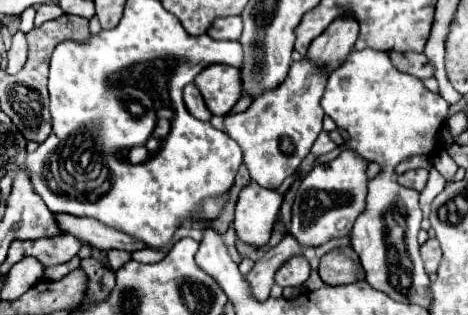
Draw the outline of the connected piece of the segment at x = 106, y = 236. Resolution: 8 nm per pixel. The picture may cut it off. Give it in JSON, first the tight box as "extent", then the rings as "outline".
{"extent":[54,214,144,252],"outline":[[[54,214],[54,218],[56,218],[56,224],[60,224],[62,232],[72,234],[82,242],[92,244],[98,250],[106,252],[108,248],[120,248],[120,250],[134,252],[134,250],[144,248],[144,244],[136,242],[134,238],[118,230],[112,230],[108,226],[102,226],[94,218],[78,218],[72,214]]]}

